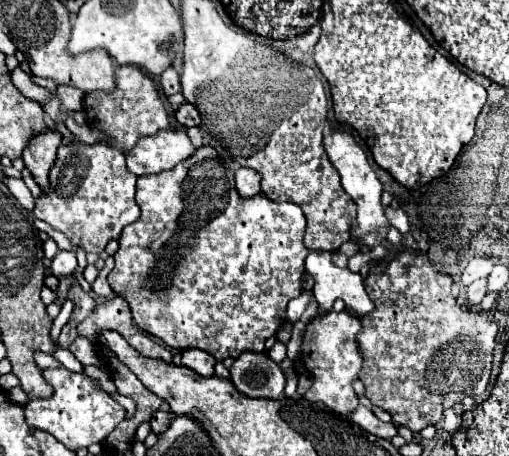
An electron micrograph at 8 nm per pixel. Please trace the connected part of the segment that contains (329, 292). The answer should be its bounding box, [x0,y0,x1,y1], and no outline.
[306,251,374,317]

